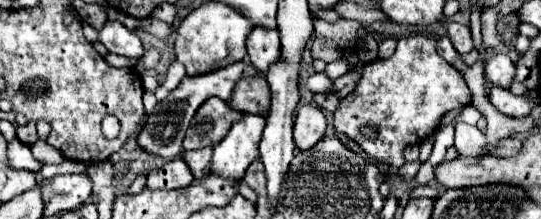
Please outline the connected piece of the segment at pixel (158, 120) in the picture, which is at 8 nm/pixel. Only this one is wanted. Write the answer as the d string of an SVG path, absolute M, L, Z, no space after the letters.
M241 61L241 63L233 63L233 65L225 67L225 69L215 69L213 73L207 73L205 77L189 77L189 75L185 75L183 81L179 83L179 87L173 89L163 101L159 101L155 105L153 113L147 117L147 121L143 123L143 129L137 135L137 145L143 151L161 157L163 161L171 161L171 159L183 155L183 151L185 151L183 149L185 131L187 131L195 111L199 109L199 105L203 105L209 97L219 97L223 101L229 101L235 83L241 77L249 77L249 75L257 75L257 73L259 71L253 65Z

